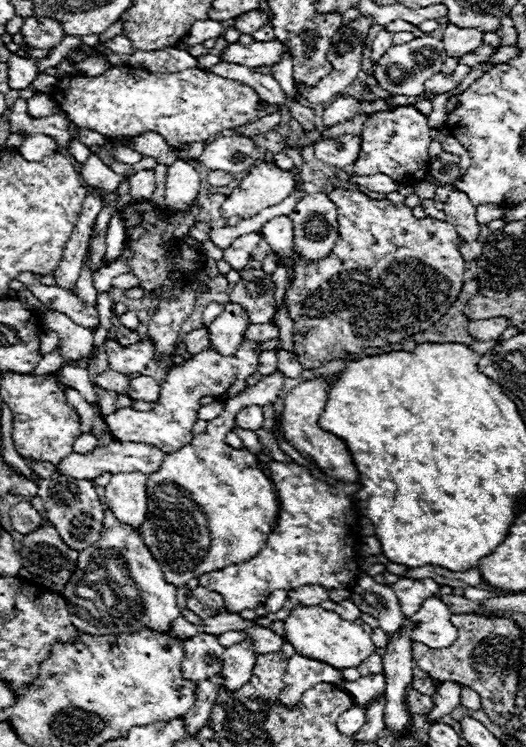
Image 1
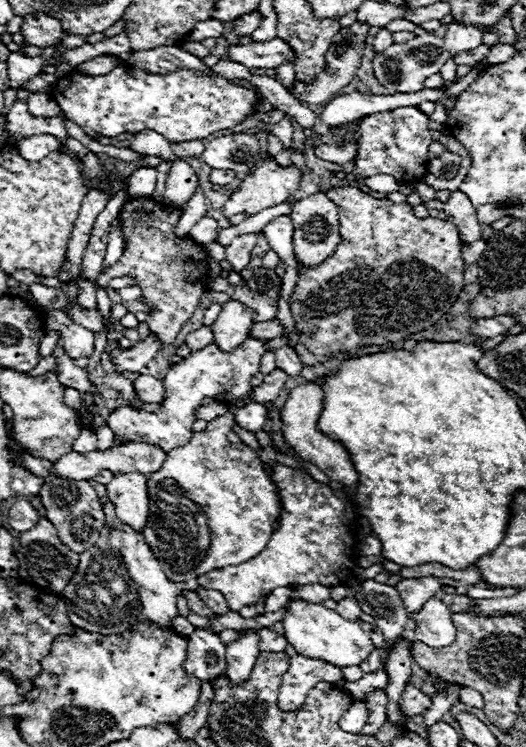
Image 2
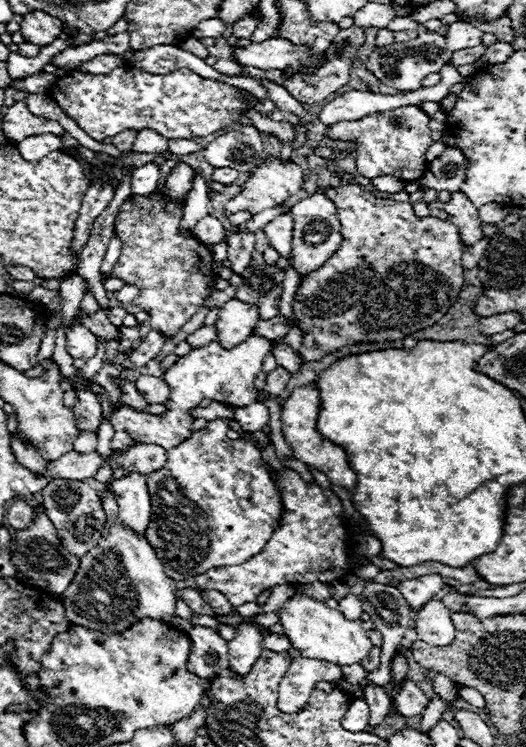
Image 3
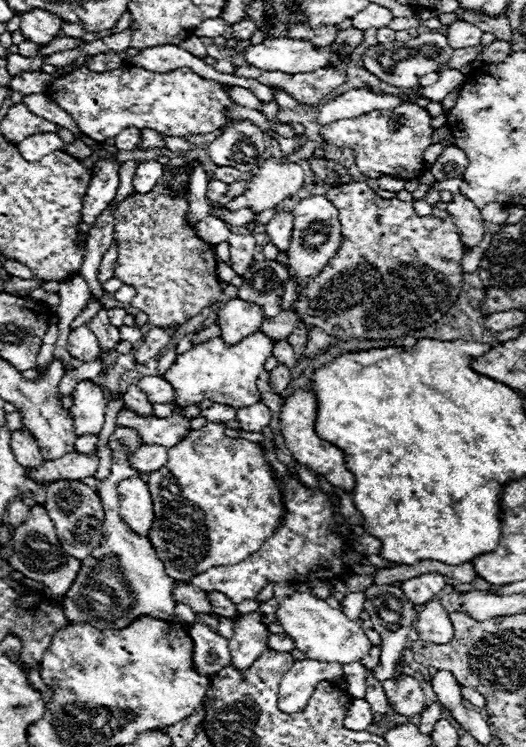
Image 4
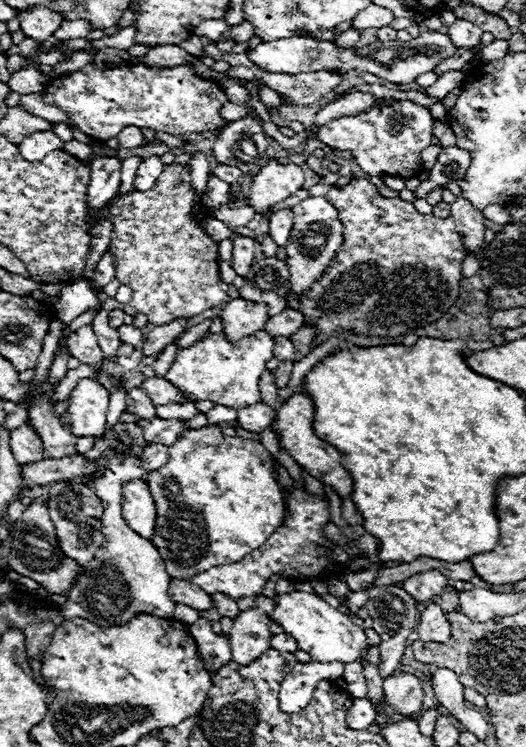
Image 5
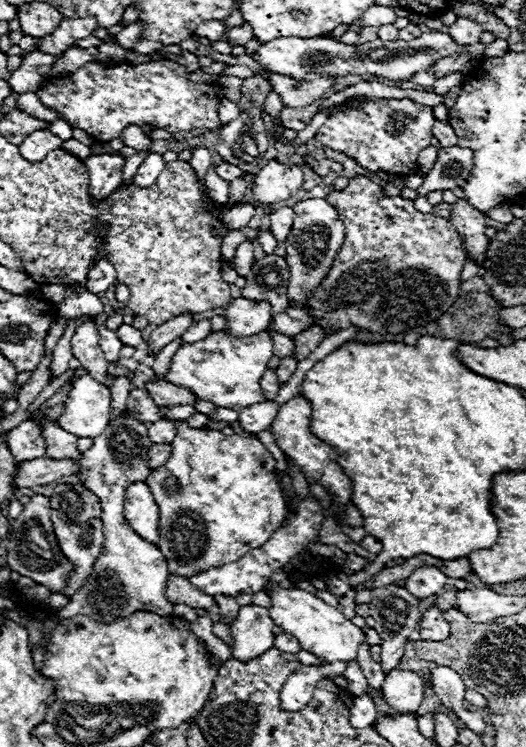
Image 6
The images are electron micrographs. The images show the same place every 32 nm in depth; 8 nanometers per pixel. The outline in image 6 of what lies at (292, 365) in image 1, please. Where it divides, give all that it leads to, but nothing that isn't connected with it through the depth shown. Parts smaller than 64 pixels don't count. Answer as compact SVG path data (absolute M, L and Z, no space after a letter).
M272 334L272 340L274 340L274 356L286 358L286 356L292 356L294 354L292 338L282 336L282 334Z

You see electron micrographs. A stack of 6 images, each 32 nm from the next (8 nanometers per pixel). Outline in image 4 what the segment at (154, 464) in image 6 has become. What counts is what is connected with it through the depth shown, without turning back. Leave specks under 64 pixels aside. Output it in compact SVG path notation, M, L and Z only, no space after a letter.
M142 444L134 454L128 456L132 468L138 468L142 474L150 474L166 464L166 448L158 444Z

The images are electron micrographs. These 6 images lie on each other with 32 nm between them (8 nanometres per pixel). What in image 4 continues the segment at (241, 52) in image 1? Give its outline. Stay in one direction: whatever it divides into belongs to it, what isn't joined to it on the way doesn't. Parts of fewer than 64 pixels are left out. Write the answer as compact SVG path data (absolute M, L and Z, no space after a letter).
M290 38L264 40L262 44L248 46L240 56L260 70L280 70L286 74L314 72L336 60L330 48L316 50L310 42Z

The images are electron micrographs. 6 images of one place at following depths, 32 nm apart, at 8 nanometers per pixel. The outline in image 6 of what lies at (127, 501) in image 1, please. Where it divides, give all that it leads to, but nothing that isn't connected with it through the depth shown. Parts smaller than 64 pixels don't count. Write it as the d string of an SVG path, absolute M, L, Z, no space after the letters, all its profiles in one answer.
M134 482L134 484L130 484L130 488L126 488L124 516L126 516L126 522L130 524L130 528L134 528L134 532L138 532L138 536L156 544L156 540L158 540L158 506L156 506L146 482Z

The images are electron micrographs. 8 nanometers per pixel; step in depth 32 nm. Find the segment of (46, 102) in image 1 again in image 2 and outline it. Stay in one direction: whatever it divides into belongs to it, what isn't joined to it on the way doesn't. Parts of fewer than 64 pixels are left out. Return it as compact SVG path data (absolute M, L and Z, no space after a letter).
M32 94L28 100L28 112L32 116L42 116L42 118L50 118L50 116L56 116L60 114L60 106L48 96L48 94Z

